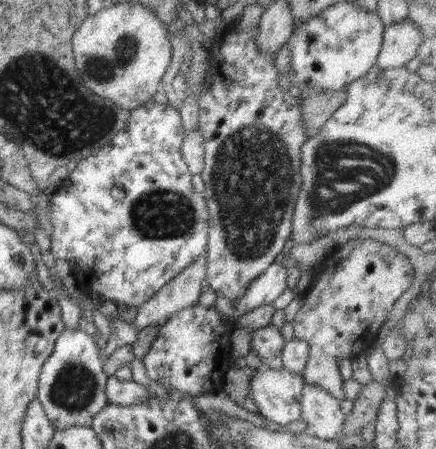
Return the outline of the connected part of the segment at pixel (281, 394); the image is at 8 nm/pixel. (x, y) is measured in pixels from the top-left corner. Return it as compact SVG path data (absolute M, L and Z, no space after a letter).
M262 366L251 377L248 396L255 402L261 416L285 428L302 418L300 402L305 384L302 375L283 366L279 369Z

